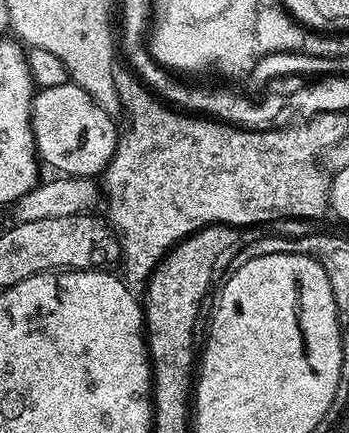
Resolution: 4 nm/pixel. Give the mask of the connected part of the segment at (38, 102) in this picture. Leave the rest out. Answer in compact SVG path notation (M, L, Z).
M72 81L38 90L29 107L29 124L40 162L50 163L54 172L62 176L97 177L104 172L119 138L119 127L113 122L114 116L107 114L78 83Z

